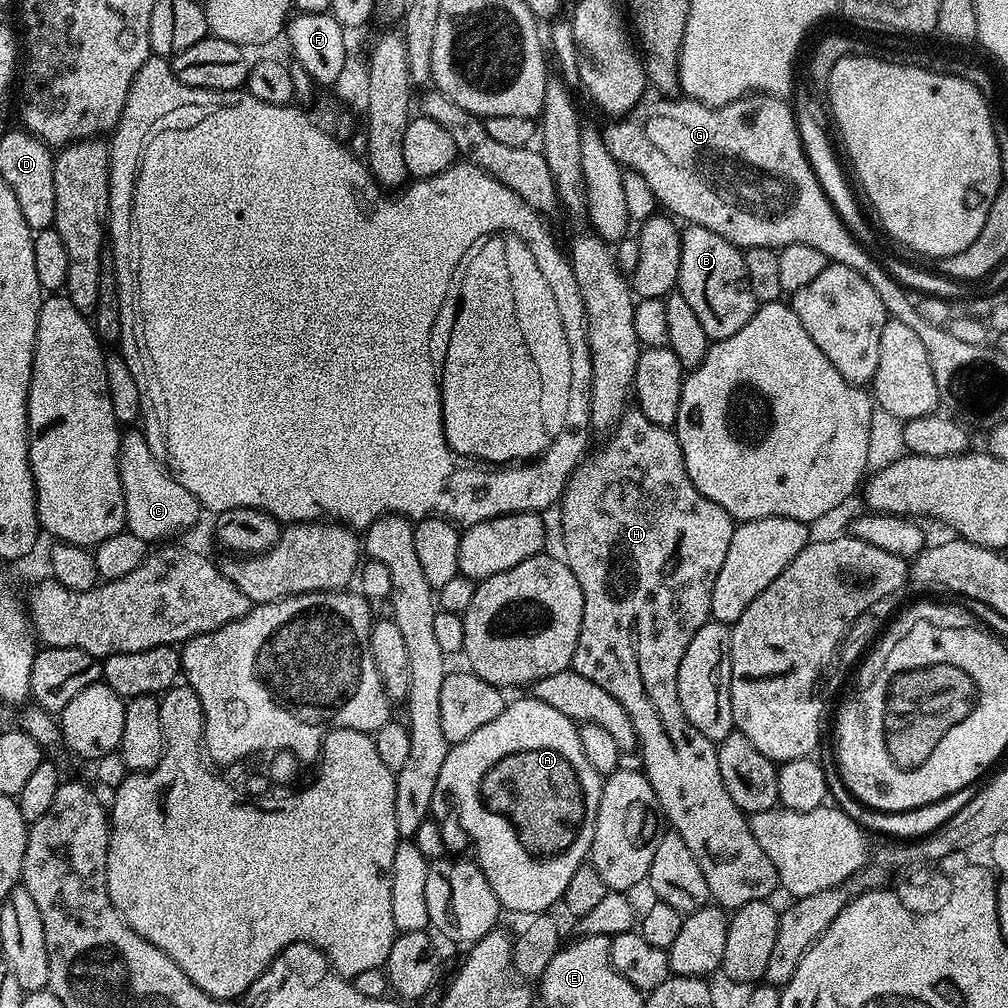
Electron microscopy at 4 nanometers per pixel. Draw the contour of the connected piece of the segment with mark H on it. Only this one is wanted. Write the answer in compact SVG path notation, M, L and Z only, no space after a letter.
M628 410L625 411L624 416L616 423L615 428L605 440L608 441L603 441L599 445L604 454L593 451L591 456L596 460L596 464L590 462L592 466L586 466L586 458L580 461L578 467L572 472L574 482L568 482L564 495L558 501L560 532L564 535L562 556L570 566L574 578L578 578L578 586L582 586L582 598L584 599L582 630L578 634L578 646L574 650L571 671L582 674L582 678L590 678L590 682L595 682L597 686L602 686L602 690L606 690L606 694L610 694L610 698L618 698L618 702L622 702L626 714L630 714L630 722L634 722L638 757L640 756L641 762L644 763L642 765L643 774L658 798L660 811L667 827L678 833L682 842L686 842L686 846L690 846L690 854L694 854L694 858L698 858L698 866L702 866L702 875L706 878L709 897L725 910L741 908L746 906L746 902L767 900L771 892L778 887L774 862L770 862L766 850L762 850L762 846L758 846L758 838L754 838L748 825L748 816L741 812L738 806L734 806L734 798L730 798L730 794L726 794L722 774L718 774L716 744L698 730L694 730L694 726L690 726L690 722L678 702L678 666L682 666L682 654L686 654L686 646L690 646L690 638L694 638L694 634L698 634L700 627L708 623L712 615L710 594L714 590L714 578L718 578L718 570L722 570L722 562L726 559L726 550L730 550L730 538L734 534L736 524L732 515L726 510L722 510L722 506L718 506L718 502L710 502L710 498L706 498L706 494L702 494L692 485L690 474L686 474L682 446L672 428L663 428L650 422L650 418L646 418L638 410Z

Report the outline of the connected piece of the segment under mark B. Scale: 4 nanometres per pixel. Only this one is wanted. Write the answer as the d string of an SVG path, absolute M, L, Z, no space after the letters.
M697 224L685 227L680 234L681 238L681 266L678 290L690 302L694 314L702 321L702 330L706 330L709 341L730 338L730 334L738 334L746 322L756 313L758 301L748 285L748 275L744 265L744 253L736 245L726 242L714 230L706 230Z

